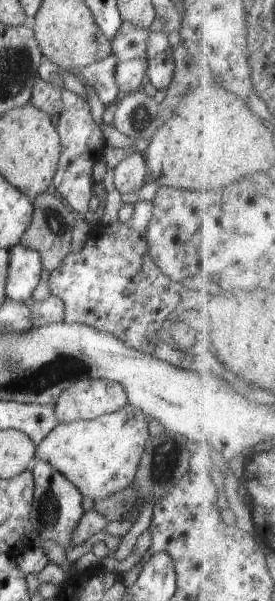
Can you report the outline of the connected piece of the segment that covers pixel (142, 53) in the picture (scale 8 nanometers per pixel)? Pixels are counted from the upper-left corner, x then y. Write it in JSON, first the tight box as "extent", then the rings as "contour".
{"extent":[110,22,149,61],"contour":[[[123,22],[118,34],[110,39],[111,54],[122,61],[142,60],[146,57],[149,30]]]}

